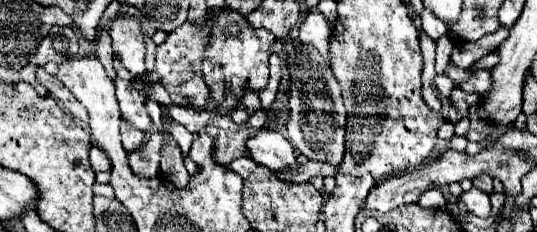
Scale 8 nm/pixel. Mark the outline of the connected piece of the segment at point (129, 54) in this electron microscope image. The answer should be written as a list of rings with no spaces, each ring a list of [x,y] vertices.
[[[118,16],[110,26],[112,36],[112,50],[120,54],[120,62],[124,68],[128,68],[134,76],[140,76],[146,72],[144,66],[144,34],[140,28],[140,22],[132,16]]]

